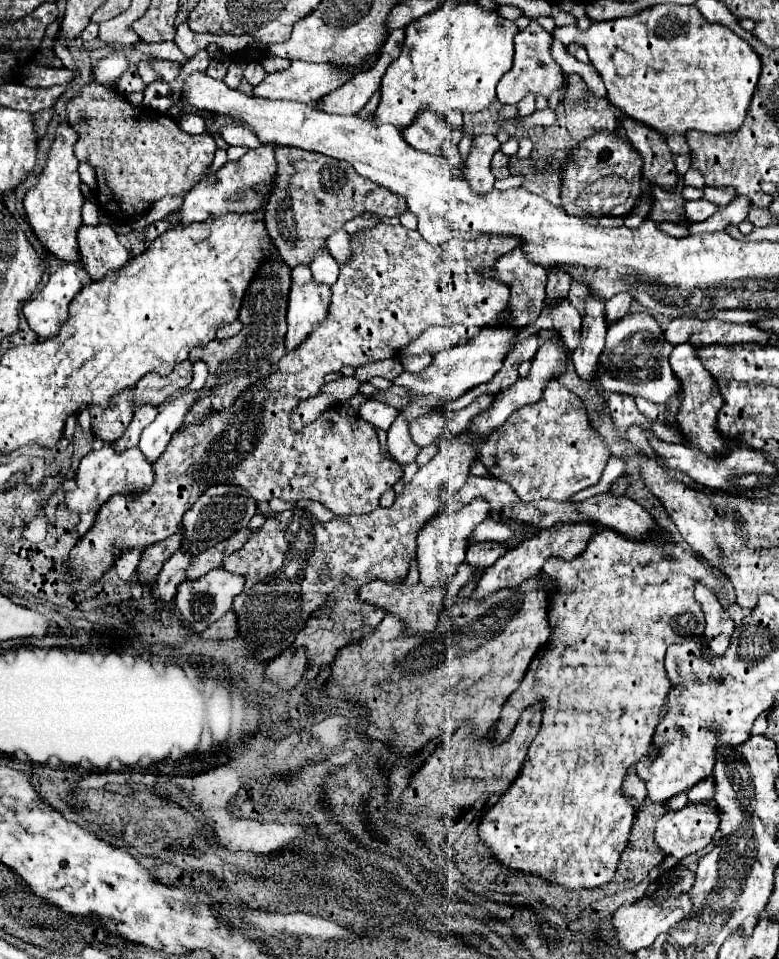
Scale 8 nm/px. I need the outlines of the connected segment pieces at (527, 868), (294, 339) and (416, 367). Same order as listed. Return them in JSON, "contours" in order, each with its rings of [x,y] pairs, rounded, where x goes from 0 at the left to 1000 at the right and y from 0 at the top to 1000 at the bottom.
{"contours":[[[[778,552],[773,556],[765,556],[755,564],[755,568],[747,575],[747,579],[742,579],[739,583],[734,583],[734,585],[703,583],[698,587],[696,595],[698,595],[698,600],[703,604],[709,604],[716,610],[716,612],[711,612],[711,618],[703,623],[703,650],[709,654],[709,660],[706,660],[703,670],[685,683],[668,718],[660,721],[655,725],[655,729],[650,731],[650,735],[647,735],[647,739],[642,743],[637,762],[632,766],[632,771],[634,771],[632,775],[642,777],[644,773],[655,771],[655,764],[660,762],[660,756],[665,754],[665,748],[668,748],[668,743],[675,737],[696,731],[701,735],[701,739],[696,743],[693,762],[691,762],[691,766],[685,769],[685,773],[683,773],[683,777],[678,781],[678,794],[670,798],[670,804],[668,804],[665,812],[660,814],[660,819],[642,831],[642,837],[632,839],[619,850],[619,856],[614,860],[614,871],[616,871],[616,877],[621,879],[621,883],[626,883],[632,887],[634,896],[639,900],[644,900],[647,904],[668,908],[668,910],[678,910],[678,912],[691,912],[691,914],[696,914],[701,919],[709,919],[709,921],[714,921],[714,923],[719,923],[724,927],[742,929],[742,927],[760,927],[760,925],[770,925],[775,921],[780,921],[788,914],[788,910],[791,910],[791,902],[793,902],[796,889],[806,881],[814,848],[811,848],[809,839],[804,837],[804,833],[798,831],[798,816],[801,816],[806,800],[816,798],[827,787],[842,783],[840,775],[837,775],[837,766],[842,762],[842,756],[845,756],[850,743],[855,743],[855,727],[858,727],[858,721],[860,721],[860,718],[855,718],[852,681],[855,681],[858,673],[899,664],[901,658],[904,658],[904,639],[901,639],[899,631],[891,625],[891,606],[901,606],[906,612],[914,612],[917,618],[922,618],[927,614],[927,610],[914,600],[914,591],[909,591],[901,585],[896,585],[888,575],[875,572],[873,568],[860,568],[858,572],[850,572],[847,568],[840,568],[840,566],[806,564],[806,562],[796,560],[793,556],[788,556],[783,552]]],[[[375,297],[370,310],[370,347],[367,347],[367,366],[383,364],[388,356],[418,333],[424,318],[424,299],[406,297]]],[[[516,370],[513,376],[516,376],[516,383],[521,387],[531,387],[534,389],[534,387],[544,387],[552,381],[555,370]]]]}

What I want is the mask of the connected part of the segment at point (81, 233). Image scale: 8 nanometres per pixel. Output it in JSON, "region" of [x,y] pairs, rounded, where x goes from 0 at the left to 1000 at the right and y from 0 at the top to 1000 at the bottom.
{"region":[[[105,235],[100,239],[100,255],[103,270],[110,276],[118,293],[128,293],[136,285],[159,278],[167,270],[164,262],[139,235]]]}

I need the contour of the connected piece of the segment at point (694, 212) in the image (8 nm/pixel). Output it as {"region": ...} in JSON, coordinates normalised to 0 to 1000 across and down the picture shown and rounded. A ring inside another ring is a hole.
{"region":[[[893,208],[893,210],[881,210],[875,220],[881,222],[881,235],[886,235],[909,228],[914,222],[922,220],[922,216],[906,208]]]}

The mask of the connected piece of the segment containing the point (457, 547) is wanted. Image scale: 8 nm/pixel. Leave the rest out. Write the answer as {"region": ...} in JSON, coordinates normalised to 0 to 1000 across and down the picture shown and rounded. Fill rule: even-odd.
{"region":[[[608,520],[596,531],[585,533],[585,535],[562,535],[557,541],[552,541],[544,547],[544,566],[537,566],[534,587],[537,587],[537,593],[539,593],[539,606],[547,612],[575,610],[583,604],[583,600],[588,595],[588,589],[596,585],[606,554],[626,537],[629,537],[629,527],[624,527],[619,520],[616,522]]]}

